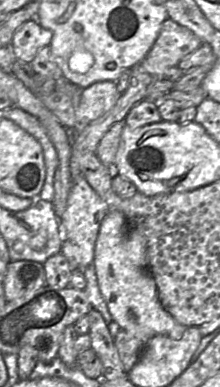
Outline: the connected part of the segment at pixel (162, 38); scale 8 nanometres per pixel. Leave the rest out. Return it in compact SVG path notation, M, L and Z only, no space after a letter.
M167 18L142 67L154 78L161 78L165 72L177 66L185 57L201 45L201 40L188 28Z

